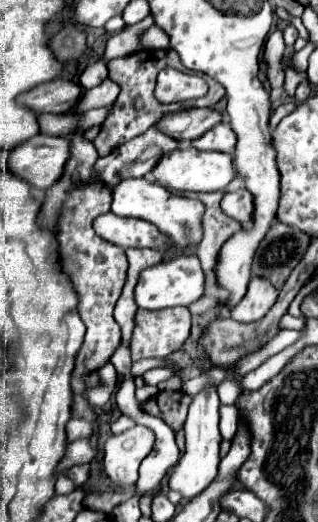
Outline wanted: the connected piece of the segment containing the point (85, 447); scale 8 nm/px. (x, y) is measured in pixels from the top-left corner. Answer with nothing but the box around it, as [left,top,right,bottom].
[55,439,95,478]

